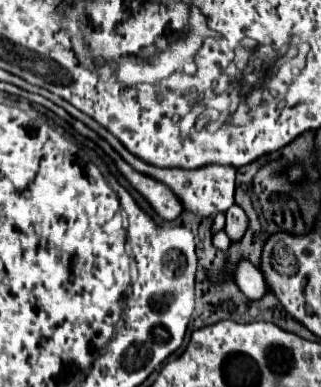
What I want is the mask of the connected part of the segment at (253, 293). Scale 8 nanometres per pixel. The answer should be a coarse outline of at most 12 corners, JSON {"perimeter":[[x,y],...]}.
{"perimeter":[[249,260],[235,266],[235,284],[249,300],[267,292],[263,274]]}

